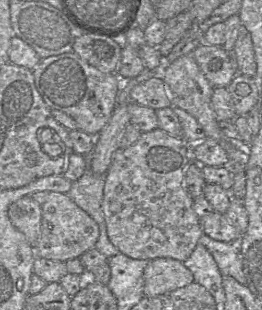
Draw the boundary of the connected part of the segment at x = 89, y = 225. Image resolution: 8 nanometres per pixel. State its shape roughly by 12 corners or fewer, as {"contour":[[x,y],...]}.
{"contour":[[67,193],[41,205],[37,257],[66,262],[95,248],[97,223]]}

